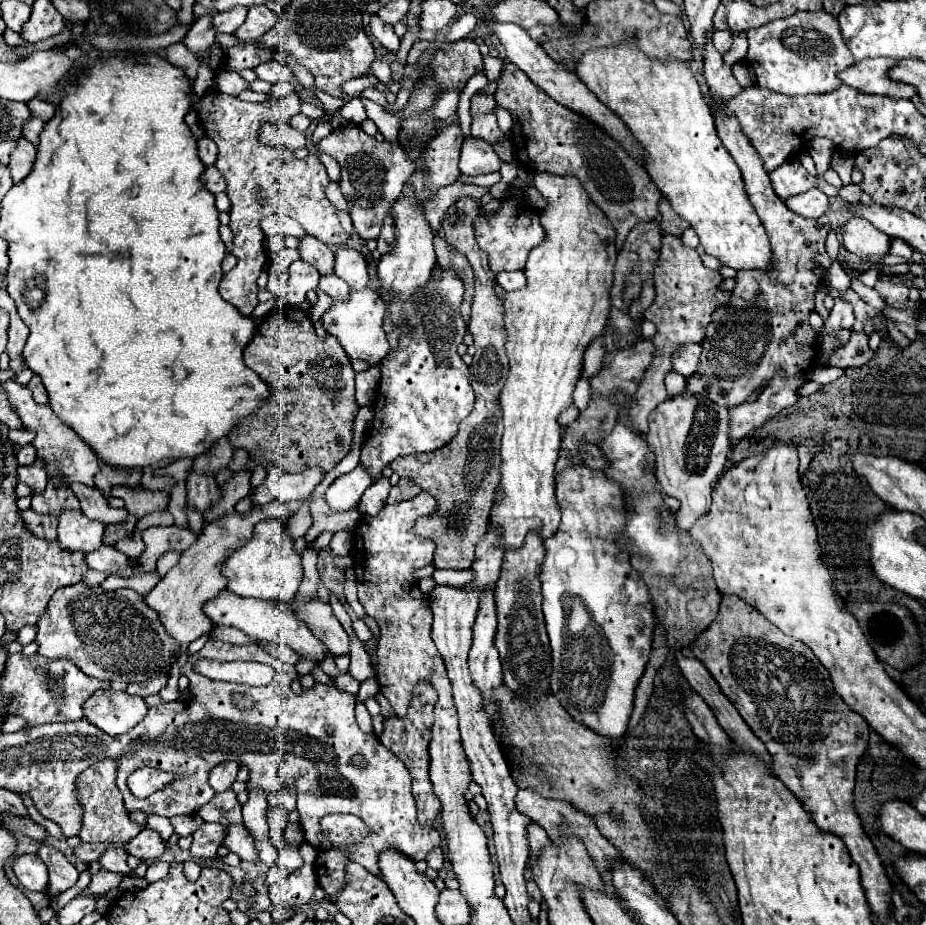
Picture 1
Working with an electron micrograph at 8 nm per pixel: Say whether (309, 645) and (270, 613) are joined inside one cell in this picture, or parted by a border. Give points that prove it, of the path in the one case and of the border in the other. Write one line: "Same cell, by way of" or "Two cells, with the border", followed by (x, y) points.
Same cell, by way of (285, 630)

